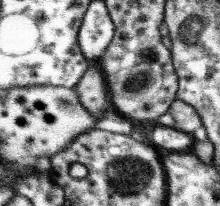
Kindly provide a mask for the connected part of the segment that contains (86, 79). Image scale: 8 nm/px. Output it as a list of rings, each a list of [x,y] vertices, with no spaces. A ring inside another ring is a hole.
[[[91,60],[89,62],[87,70],[80,77],[79,82],[73,87],[78,95],[80,104],[97,120],[101,120],[103,110],[111,109],[116,112],[113,108],[113,104],[109,100],[109,95],[107,94],[108,88],[106,88],[104,75],[102,74],[101,68],[99,67],[96,60]]]

